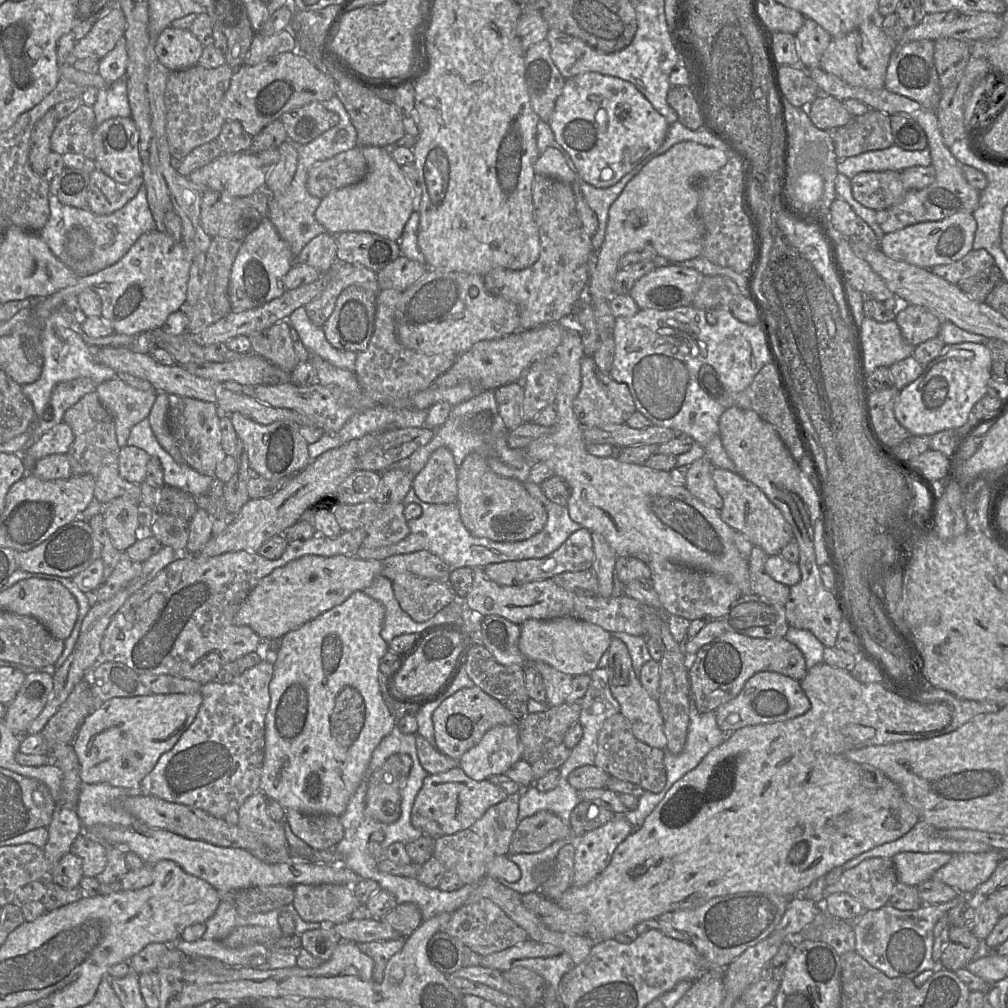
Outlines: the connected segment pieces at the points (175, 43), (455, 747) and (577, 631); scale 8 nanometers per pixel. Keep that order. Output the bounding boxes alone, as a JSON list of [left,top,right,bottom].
[[155,28,203,72],[432,686,519,761],[519,617,612,676]]

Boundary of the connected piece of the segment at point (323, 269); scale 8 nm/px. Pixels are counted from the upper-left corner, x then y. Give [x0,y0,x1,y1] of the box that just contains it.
[295,232,337,274]

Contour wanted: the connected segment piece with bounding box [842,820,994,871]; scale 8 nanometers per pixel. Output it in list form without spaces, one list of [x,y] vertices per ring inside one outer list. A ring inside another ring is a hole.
[[[920,820],[908,833],[897,840],[882,844],[852,858],[842,865],[843,871],[857,866],[868,858],[892,859],[901,852],[947,852],[957,854],[967,852],[982,853],[994,849],[982,842],[941,837],[941,833],[937,830],[943,829],[937,829],[924,820]]]

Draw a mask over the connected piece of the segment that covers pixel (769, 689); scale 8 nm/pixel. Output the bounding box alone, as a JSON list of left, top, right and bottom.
[715,671,811,734]

